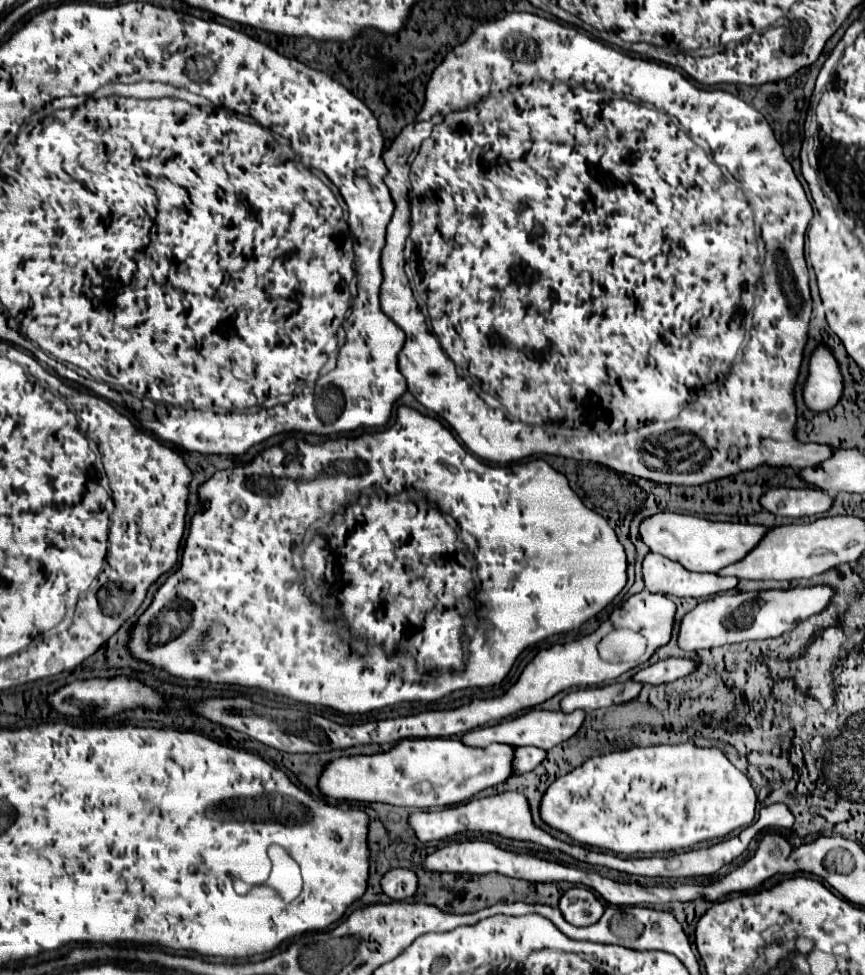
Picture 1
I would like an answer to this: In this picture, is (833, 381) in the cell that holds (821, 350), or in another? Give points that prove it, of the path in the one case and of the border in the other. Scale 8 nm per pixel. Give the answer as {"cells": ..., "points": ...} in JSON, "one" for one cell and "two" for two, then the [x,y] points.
{"cells":"one","points":[[821,367]]}

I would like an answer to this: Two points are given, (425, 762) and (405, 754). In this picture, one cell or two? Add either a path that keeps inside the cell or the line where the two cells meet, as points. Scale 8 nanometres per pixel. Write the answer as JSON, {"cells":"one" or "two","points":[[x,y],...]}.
{"cells":"one","points":[[415,758]]}

